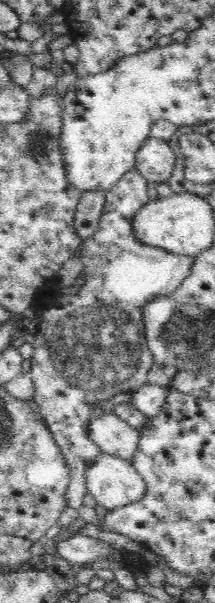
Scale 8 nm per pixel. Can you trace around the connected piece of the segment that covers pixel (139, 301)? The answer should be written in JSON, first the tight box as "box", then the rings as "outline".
{"box":[30,169,194,509],"outline":[[[132,169],[124,174],[124,177],[118,181],[117,185],[110,192],[105,193],[106,199],[104,213],[102,213],[102,218],[100,219],[99,229],[91,238],[84,241],[82,245],[81,259],[84,263],[82,269],[84,274],[82,277],[81,291],[75,295],[62,294],[62,297],[58,297],[58,299],[56,299],[56,303],[54,303],[52,307],[48,307],[43,311],[42,316],[40,317],[40,323],[33,331],[35,340],[32,344],[34,353],[33,357],[30,359],[30,374],[32,381],[34,382],[34,388],[36,388],[36,393],[34,393],[34,397],[32,397],[32,403],[34,404],[39,415],[42,417],[42,421],[45,422],[45,425],[49,429],[49,432],[53,437],[53,443],[55,443],[57,449],[60,450],[61,457],[64,458],[64,462],[66,462],[66,466],[68,467],[69,482],[67,488],[65,489],[65,500],[67,505],[73,507],[74,509],[78,509],[83,505],[82,498],[86,493],[88,493],[85,480],[85,471],[88,469],[88,467],[93,465],[94,461],[96,461],[95,457],[101,452],[96,445],[93,444],[93,441],[88,439],[88,434],[86,432],[87,429],[85,429],[85,427],[92,418],[101,416],[104,413],[101,413],[101,411],[98,411],[97,409],[93,409],[89,403],[100,400],[109,400],[118,392],[122,393],[132,391],[147,383],[146,378],[148,372],[153,366],[153,357],[149,352],[148,346],[145,343],[145,337],[143,336],[145,331],[144,324],[142,324],[141,321],[142,306],[152,298],[172,293],[180,285],[180,282],[188,275],[189,269],[191,268],[192,263],[194,263],[194,259],[190,257],[168,254],[159,248],[150,248],[146,245],[140,245],[138,244],[138,239],[133,239],[133,235],[131,234],[132,219],[134,219],[134,215],[136,215],[140,209],[144,208],[144,205],[149,203],[150,199],[148,197],[148,189],[148,181],[139,171]]]}

